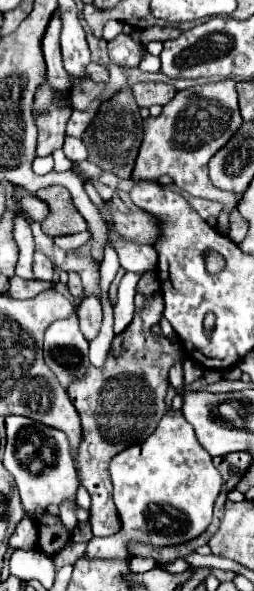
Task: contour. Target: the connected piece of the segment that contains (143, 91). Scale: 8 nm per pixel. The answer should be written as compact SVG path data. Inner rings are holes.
M139 82L139 84L133 84L131 86L131 92L133 92L135 102L141 108L143 106L149 108L153 104L165 106L177 94L177 90L171 84L163 84L163 82Z

